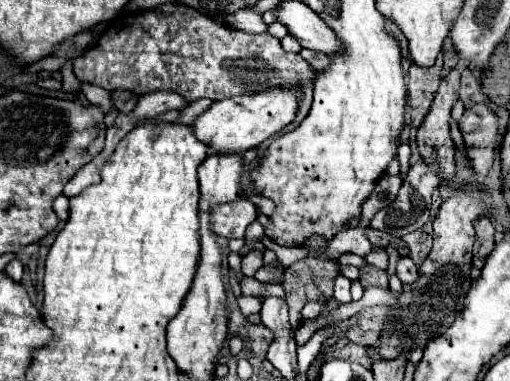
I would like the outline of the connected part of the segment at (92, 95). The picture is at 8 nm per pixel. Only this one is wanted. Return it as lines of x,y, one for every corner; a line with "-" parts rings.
80,82
80,88
82,88
82,94
88,98
88,102
98,104
100,108
104,108
104,112
108,112
112,108
112,100
110,100
108,90
104,90
96,84
90,84
90,82

